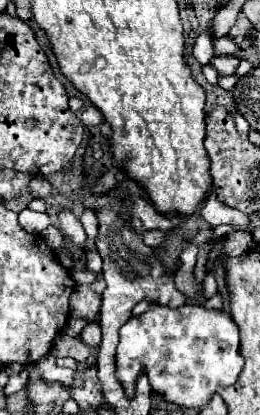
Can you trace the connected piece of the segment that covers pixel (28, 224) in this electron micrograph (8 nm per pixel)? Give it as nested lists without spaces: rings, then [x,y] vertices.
[[[22,210],[20,214],[18,214],[18,218],[20,218],[20,226],[26,230],[26,232],[36,232],[36,234],[40,234],[44,228],[48,228],[50,226],[50,218],[48,218],[48,214],[40,214],[40,212],[34,212],[34,210]]]

